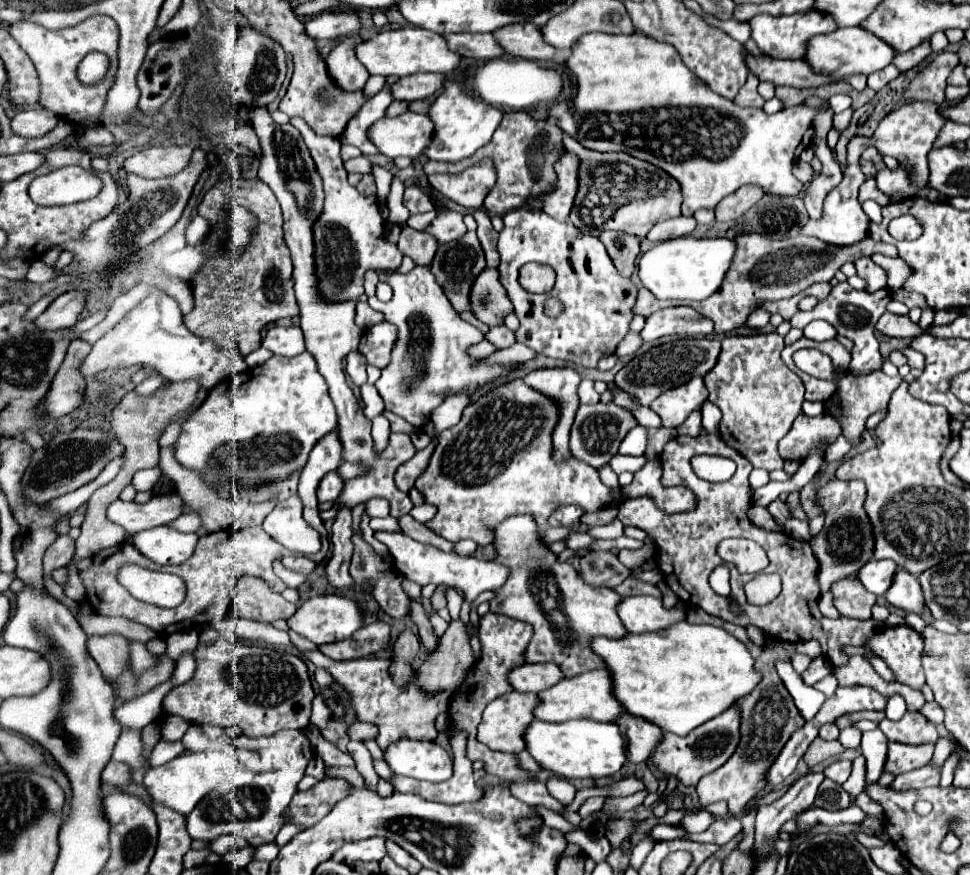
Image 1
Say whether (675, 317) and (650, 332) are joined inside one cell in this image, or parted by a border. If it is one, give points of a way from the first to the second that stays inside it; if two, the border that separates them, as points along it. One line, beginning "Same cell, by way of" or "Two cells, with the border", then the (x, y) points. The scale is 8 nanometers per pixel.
Same cell, by way of (664, 329)

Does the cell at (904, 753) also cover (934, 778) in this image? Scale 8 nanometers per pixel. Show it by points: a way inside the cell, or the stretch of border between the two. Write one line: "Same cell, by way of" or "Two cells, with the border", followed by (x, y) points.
Two cells, with the border (896, 776), (898, 776), (898, 774), (909, 772), (910, 770), (915, 770), (916, 768), (921, 768), (922, 766), (925, 766), (927, 763), (932, 762)

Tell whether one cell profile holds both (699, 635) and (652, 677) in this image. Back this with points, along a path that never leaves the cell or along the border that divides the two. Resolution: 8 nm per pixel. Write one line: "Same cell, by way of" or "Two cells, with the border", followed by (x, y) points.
Same cell, by way of (685, 666)

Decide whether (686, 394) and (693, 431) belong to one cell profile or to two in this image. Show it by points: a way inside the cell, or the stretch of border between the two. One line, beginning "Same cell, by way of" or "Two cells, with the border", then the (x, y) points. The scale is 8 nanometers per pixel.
Two cells, with the border (677, 429), (686, 421), (686, 419), (690, 416), (692, 412), (701, 408)

